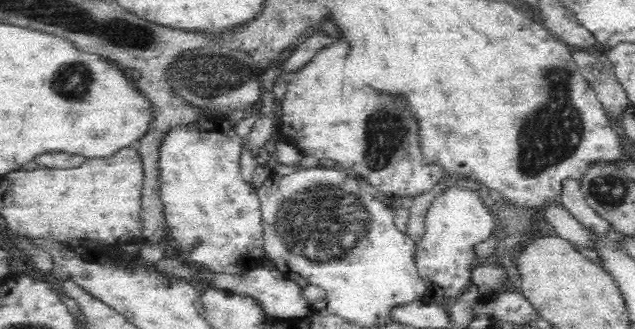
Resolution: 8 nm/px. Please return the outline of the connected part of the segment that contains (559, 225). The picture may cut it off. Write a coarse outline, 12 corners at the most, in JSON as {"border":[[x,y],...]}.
{"border":[[558,203],[544,207],[556,235],[593,249],[583,225]]}

